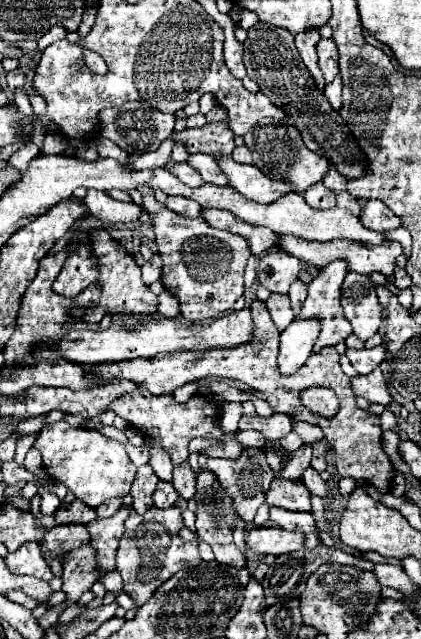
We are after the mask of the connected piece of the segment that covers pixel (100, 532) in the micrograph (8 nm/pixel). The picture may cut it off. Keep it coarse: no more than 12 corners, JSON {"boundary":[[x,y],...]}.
{"boundary":[[122,505],[112,517],[88,523],[98,549],[100,573],[114,569],[124,521],[134,513]]}

